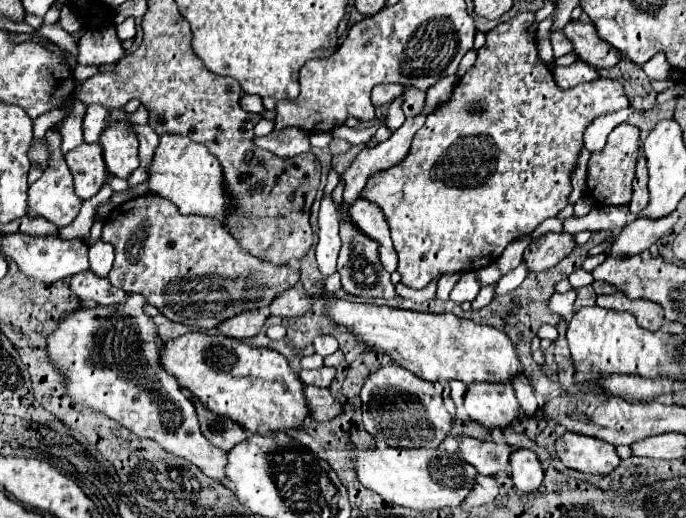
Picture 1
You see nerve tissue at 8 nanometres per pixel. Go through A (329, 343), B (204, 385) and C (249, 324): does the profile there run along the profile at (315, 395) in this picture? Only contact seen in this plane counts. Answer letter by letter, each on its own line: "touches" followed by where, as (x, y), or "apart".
A: apart
B: touches (306, 400)
C: apart

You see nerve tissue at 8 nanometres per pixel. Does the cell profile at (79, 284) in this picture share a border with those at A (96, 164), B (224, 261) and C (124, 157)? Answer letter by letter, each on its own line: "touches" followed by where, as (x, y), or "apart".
A: apart
B: touches (117, 287)
C: apart

